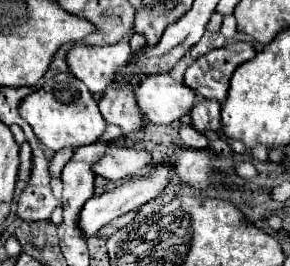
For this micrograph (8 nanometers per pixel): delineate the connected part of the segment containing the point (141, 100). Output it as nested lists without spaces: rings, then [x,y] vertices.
[[[170,73],[144,77],[134,93],[140,113],[156,125],[178,121],[182,115],[188,115],[198,101],[194,89],[174,81]]]

